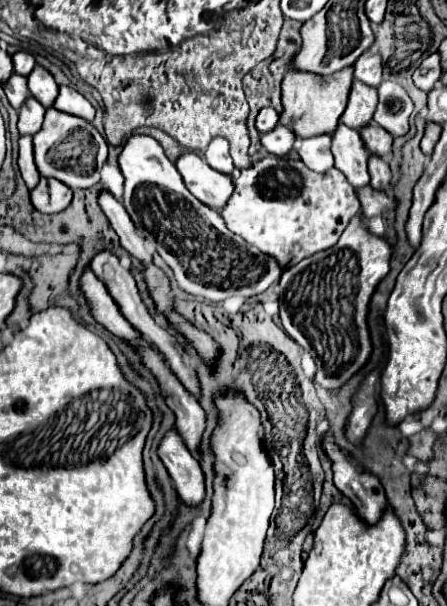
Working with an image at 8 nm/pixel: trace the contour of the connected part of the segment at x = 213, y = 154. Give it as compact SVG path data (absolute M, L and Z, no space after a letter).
M214 138L208 148L204 150L204 160L216 168L218 172L224 172L224 174L232 174L232 158L230 158L230 152L228 152L228 140L226 138Z

